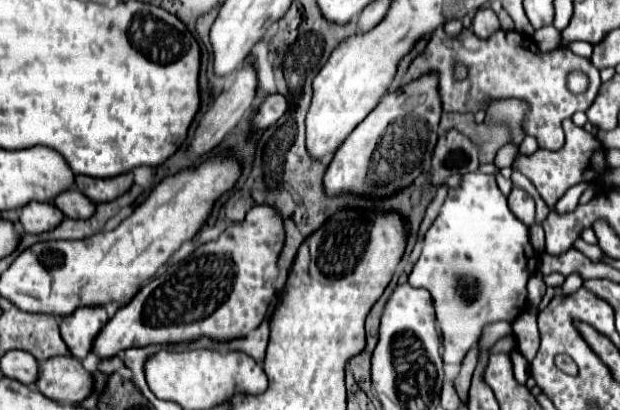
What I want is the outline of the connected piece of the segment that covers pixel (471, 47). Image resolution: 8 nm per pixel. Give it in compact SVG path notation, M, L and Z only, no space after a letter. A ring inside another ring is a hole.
M436 31L426 51L414 59L402 85L414 81L416 77L438 71L440 73L440 95L444 103L444 111L472 111L476 113L480 107L486 105L486 97L492 99L524 99L530 103L530 113L524 121L524 131L534 135L544 149L560 149L564 145L564 131L562 121L572 117L576 111L586 111L598 89L600 89L600 71L590 63L586 57L576 57L568 47L554 49L550 53L542 53L534 39L524 37L518 31L498 31L488 39L476 37L472 31L462 31L458 37L450 37L444 31ZM456 63L466 65L468 77L458 81L454 79ZM574 69L582 69L590 77L590 87L582 95L572 95L566 89L566 75Z

